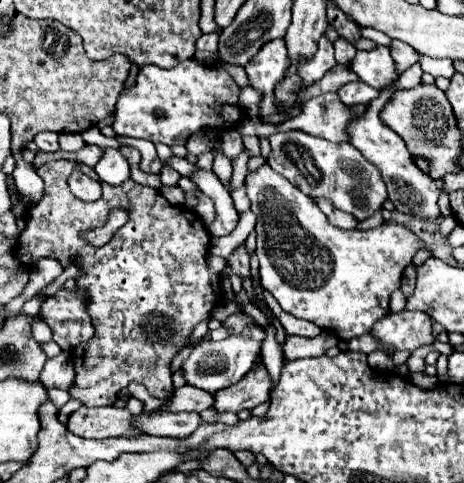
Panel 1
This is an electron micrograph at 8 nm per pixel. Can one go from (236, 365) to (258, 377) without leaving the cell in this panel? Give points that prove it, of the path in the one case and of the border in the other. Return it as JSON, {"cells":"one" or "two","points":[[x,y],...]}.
{"cells":"two","points":[[214,395],[223,388],[236,384],[260,361]]}

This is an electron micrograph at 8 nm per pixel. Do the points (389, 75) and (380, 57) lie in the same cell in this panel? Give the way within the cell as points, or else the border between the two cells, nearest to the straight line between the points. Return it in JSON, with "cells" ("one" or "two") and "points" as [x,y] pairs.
{"cells":"one","points":[[382,66]]}

